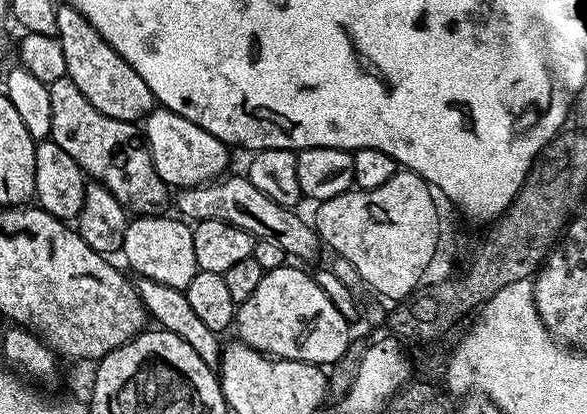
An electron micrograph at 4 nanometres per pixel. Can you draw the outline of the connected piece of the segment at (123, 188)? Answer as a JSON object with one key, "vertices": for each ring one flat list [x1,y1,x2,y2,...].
{"vertices":[[66,78,50,84,49,102,53,106,49,138,61,146,73,162,77,162,84,174,92,181,104,184,113,198,136,217,161,216,168,211,169,185,157,174,146,143,135,144,135,140,131,140,131,136,141,135,132,121,101,114,101,110,97,110,97,106,93,106,89,98,85,98,85,94,81,94,81,90]]}

